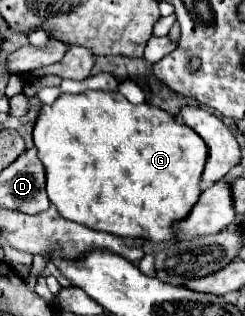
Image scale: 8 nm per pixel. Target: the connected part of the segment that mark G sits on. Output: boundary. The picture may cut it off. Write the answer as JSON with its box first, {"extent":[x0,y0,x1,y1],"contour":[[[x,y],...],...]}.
{"extent":[34,90,208,242],"contour":[[[86,90],[82,94],[62,94],[54,104],[50,104],[50,106],[42,104],[36,124],[34,124],[34,144],[38,148],[38,158],[46,168],[48,198],[58,208],[60,216],[64,216],[66,220],[72,220],[76,224],[84,224],[92,230],[110,232],[110,234],[122,236],[122,238],[142,238],[142,240],[150,240],[150,242],[168,242],[174,238],[172,222],[186,218],[188,212],[192,210],[192,206],[196,204],[196,200],[200,196],[200,174],[204,170],[206,156],[208,156],[208,148],[204,146],[204,142],[200,142],[200,136],[194,130],[188,130],[188,126],[180,124],[168,112],[160,110],[158,106],[146,104],[146,102],[132,104],[120,92],[100,92],[100,90]]]}

